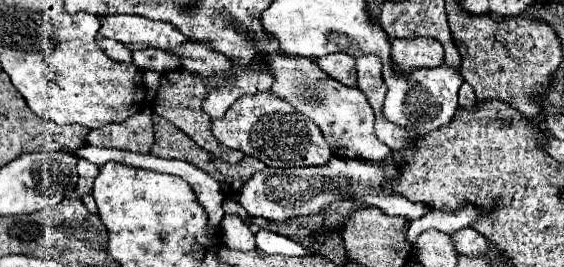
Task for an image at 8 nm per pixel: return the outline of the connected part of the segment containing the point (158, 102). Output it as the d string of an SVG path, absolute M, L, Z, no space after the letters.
M174 69L162 75L162 85L154 97L152 103L152 111L164 119L168 119L176 129L184 131L198 147L206 149L208 153L212 153L216 159L222 159L226 163L238 163L244 155L240 151L234 149L226 149L224 145L220 145L212 131L210 131L210 117L202 111L202 99L206 95L206 87L204 81L200 81L200 77L192 71L184 71L184 69Z

